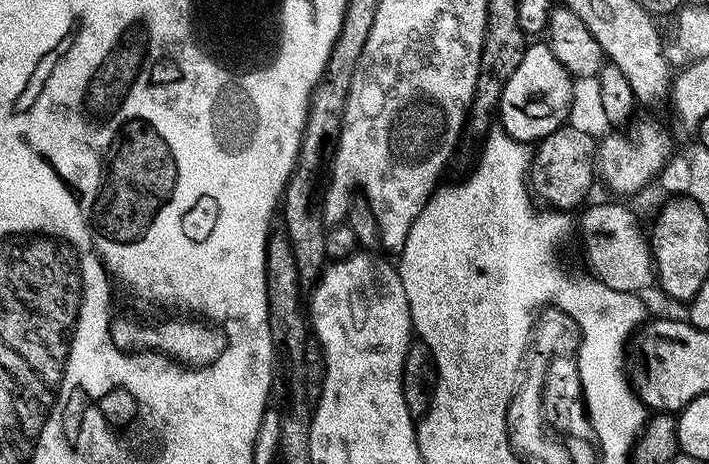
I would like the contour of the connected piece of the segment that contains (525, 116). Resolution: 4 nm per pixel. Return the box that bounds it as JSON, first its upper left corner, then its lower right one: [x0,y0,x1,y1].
[498,43,573,142]

